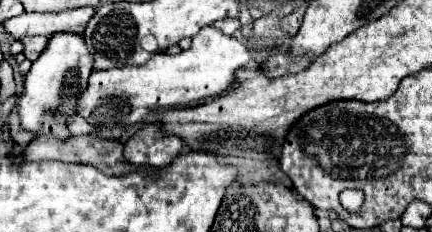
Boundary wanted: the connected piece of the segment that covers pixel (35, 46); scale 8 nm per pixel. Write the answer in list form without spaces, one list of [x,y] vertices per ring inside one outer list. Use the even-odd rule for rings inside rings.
[[[25,37],[25,39],[20,39],[19,41],[25,45],[25,51],[23,51],[25,57],[29,61],[35,61],[41,55],[41,51],[45,49],[49,37]]]

